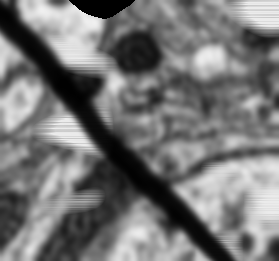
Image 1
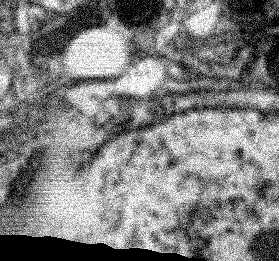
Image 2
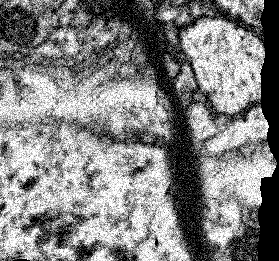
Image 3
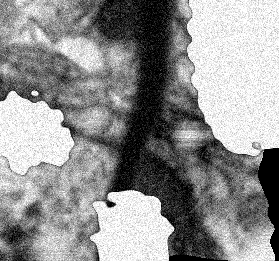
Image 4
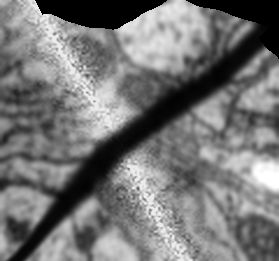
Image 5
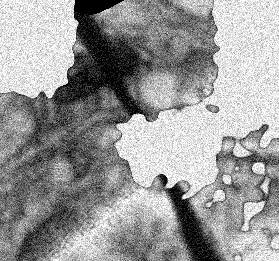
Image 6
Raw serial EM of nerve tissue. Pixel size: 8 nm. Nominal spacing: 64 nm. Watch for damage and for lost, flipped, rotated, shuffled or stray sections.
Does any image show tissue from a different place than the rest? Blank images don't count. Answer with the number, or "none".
none

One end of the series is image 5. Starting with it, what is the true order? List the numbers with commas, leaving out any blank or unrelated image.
5, 1, 4, 6, 2, 3

